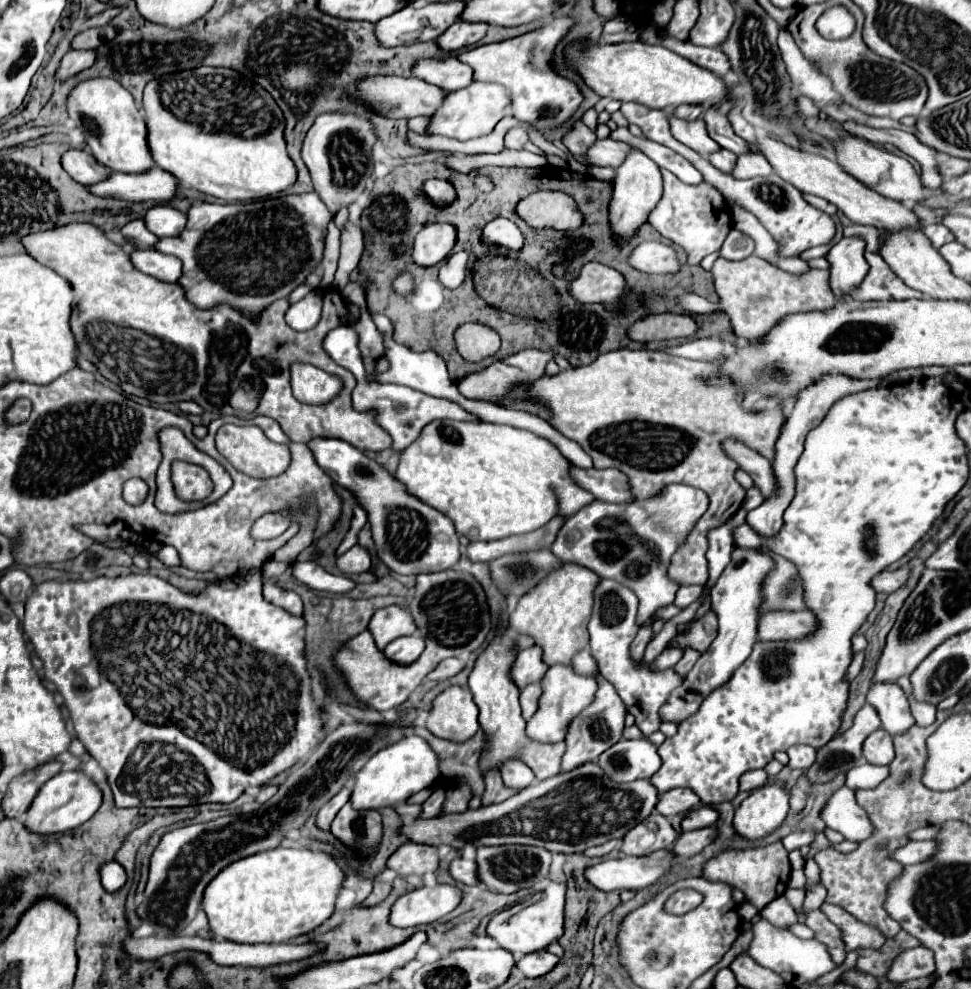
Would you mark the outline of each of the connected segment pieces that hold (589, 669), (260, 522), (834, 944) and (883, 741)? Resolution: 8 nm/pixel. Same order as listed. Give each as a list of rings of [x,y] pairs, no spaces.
[[[580,650],[580,652],[574,656],[572,664],[576,666],[576,670],[578,670],[580,674],[590,674],[590,676],[596,674],[596,660],[590,656],[588,650]]]
[[[264,514],[258,518],[252,526],[252,538],[274,538],[280,536],[290,524],[290,518],[284,518],[280,514]]]
[[[820,910],[808,912],[806,926],[814,932],[814,938],[828,948],[832,960],[834,960],[836,964],[842,964],[842,962],[844,962],[844,956],[846,956],[846,950],[844,950],[844,946],[842,946],[842,938],[840,938],[838,926],[834,926]]]
[[[874,730],[866,742],[862,744],[862,756],[870,764],[890,764],[894,760],[894,748],[892,748],[892,736],[886,734],[886,730]]]

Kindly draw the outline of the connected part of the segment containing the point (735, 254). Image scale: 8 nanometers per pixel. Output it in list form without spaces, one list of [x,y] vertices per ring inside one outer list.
[[[730,230],[728,238],[724,240],[724,244],[720,248],[720,258],[742,260],[742,258],[750,256],[752,250],[754,250],[754,242],[750,236],[742,234],[740,230]]]

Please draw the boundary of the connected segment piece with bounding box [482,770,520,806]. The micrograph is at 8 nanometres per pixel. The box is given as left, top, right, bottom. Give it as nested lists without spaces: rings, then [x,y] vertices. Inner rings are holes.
[[[496,770],[486,772],[484,780],[486,780],[486,792],[484,792],[484,796],[482,796],[484,806],[494,804],[494,802],[504,802],[504,800],[508,800],[510,796],[514,796],[514,794],[520,792],[520,790],[514,790],[514,788],[504,786],[504,782],[498,778],[498,772],[496,772]]]

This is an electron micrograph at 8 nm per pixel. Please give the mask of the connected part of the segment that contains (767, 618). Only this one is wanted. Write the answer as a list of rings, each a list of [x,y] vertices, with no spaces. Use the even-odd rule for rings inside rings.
[[[768,610],[758,620],[760,640],[802,638],[814,630],[814,614],[808,610]]]

